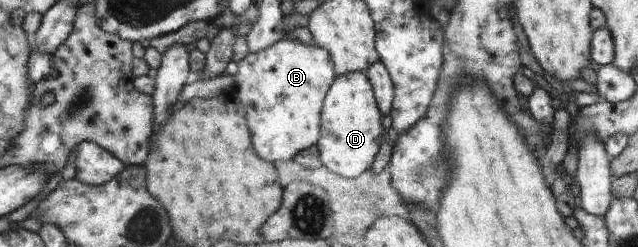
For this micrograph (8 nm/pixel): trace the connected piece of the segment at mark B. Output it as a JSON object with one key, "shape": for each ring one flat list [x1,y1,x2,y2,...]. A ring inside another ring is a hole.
{"shape":[[285,38,238,63,236,91,247,115,252,144,262,158,279,166,319,142,327,92,336,80,335,64,325,48]]}

